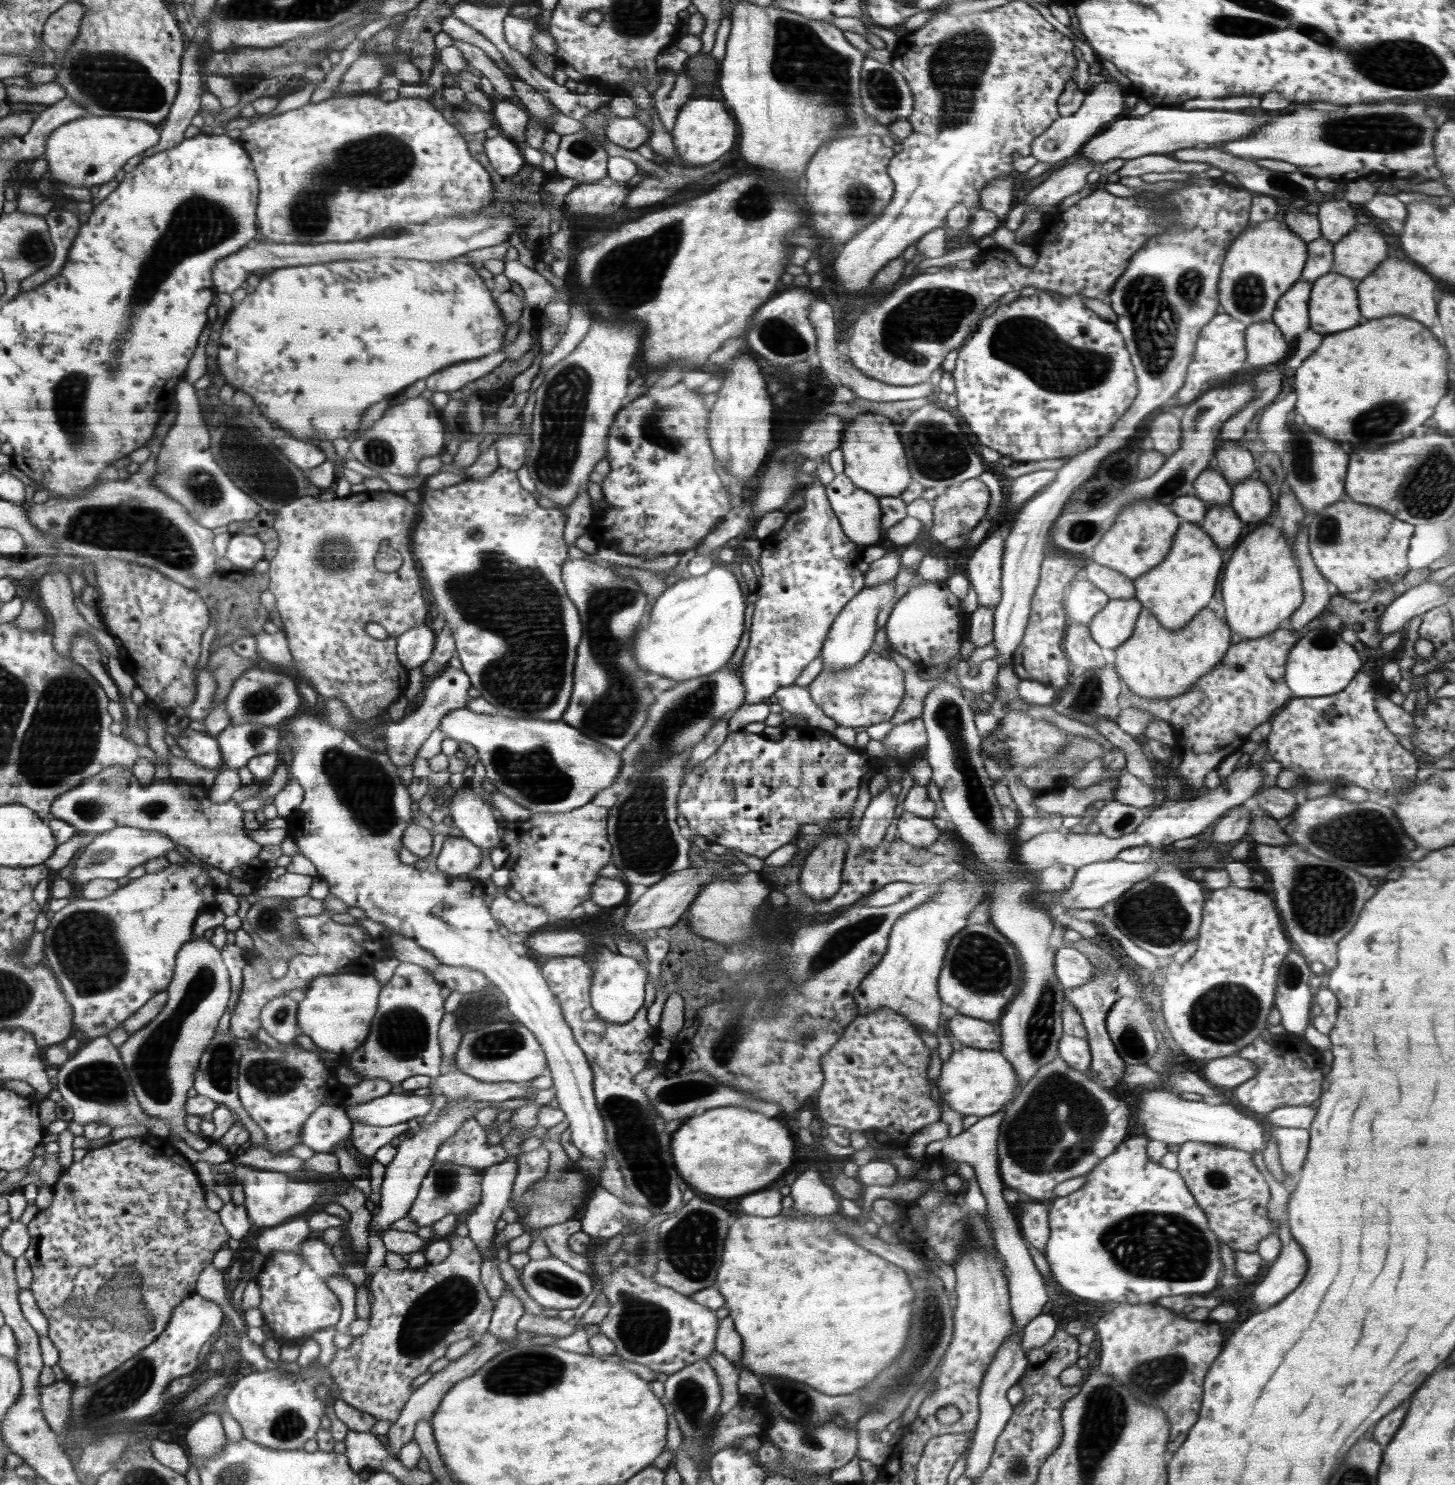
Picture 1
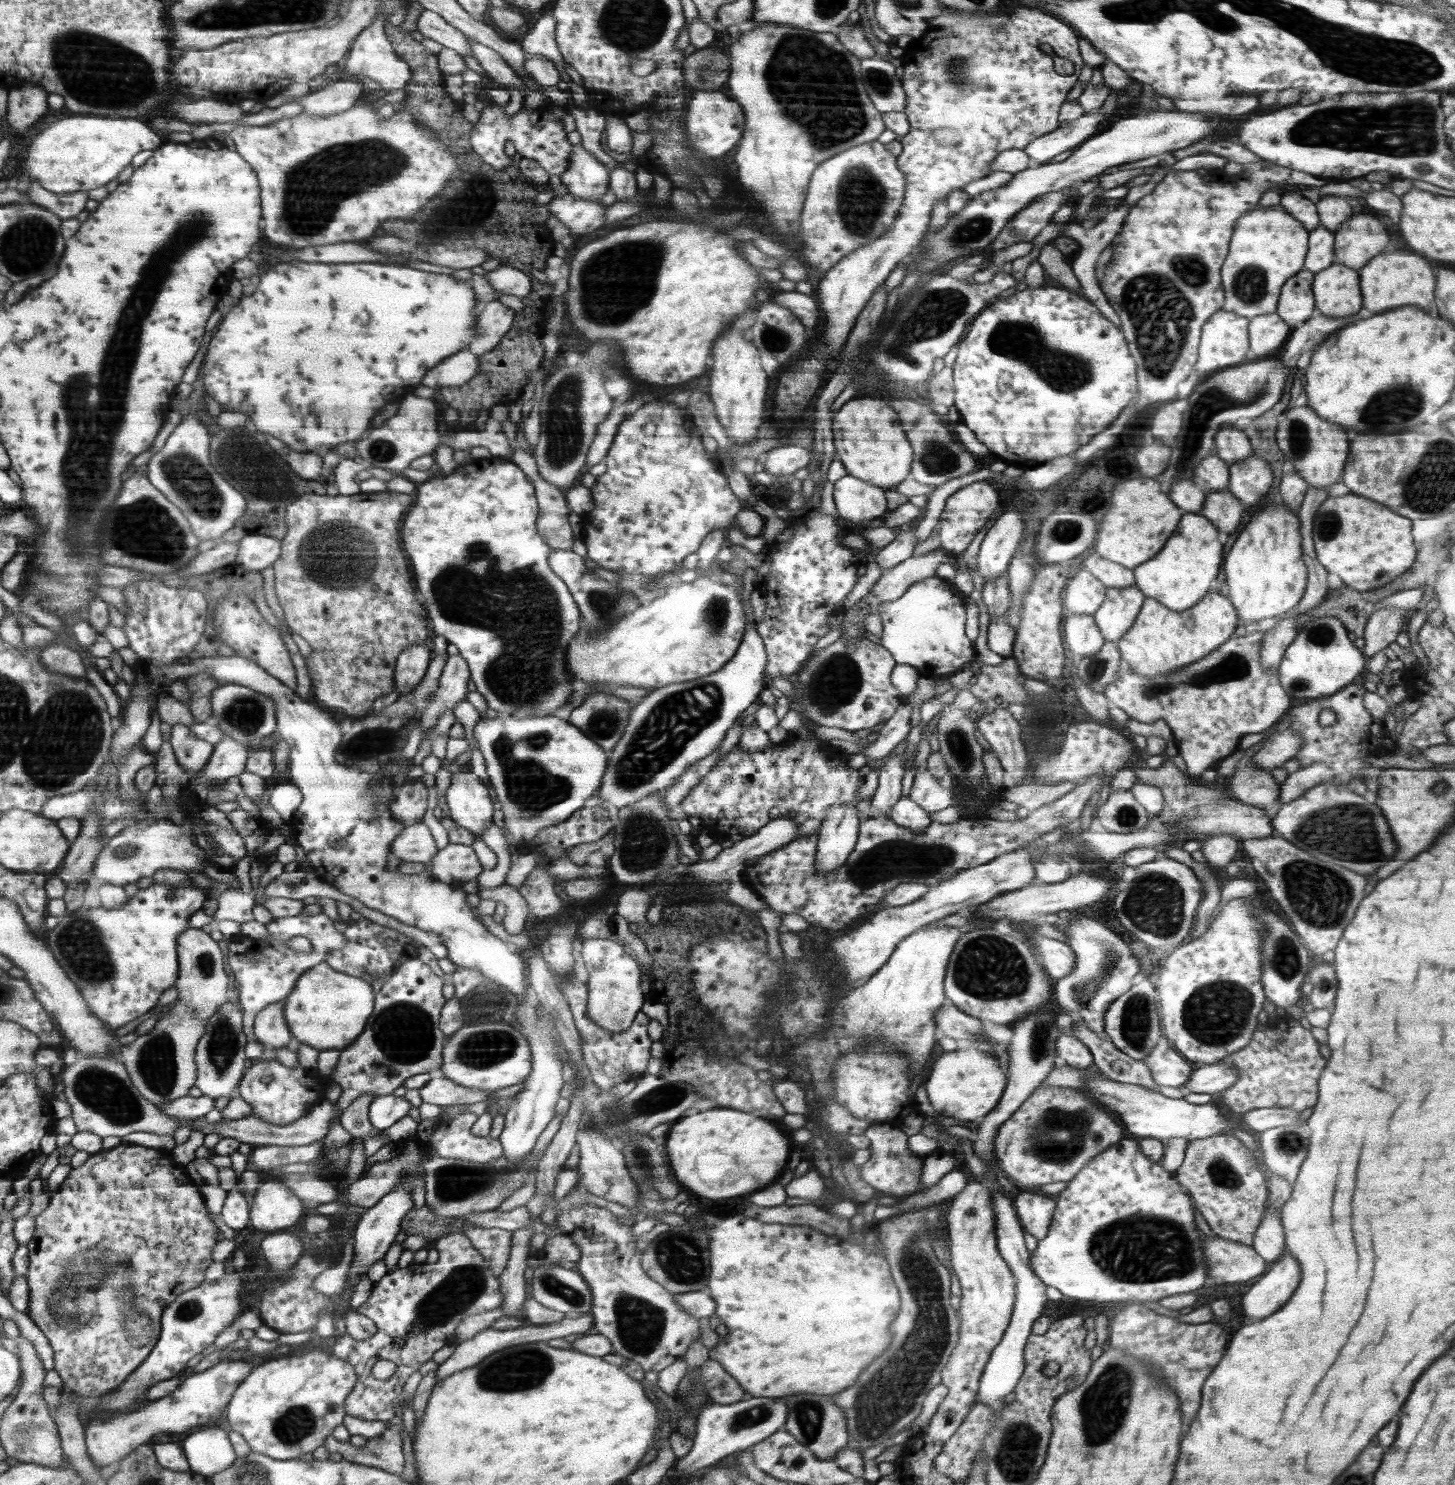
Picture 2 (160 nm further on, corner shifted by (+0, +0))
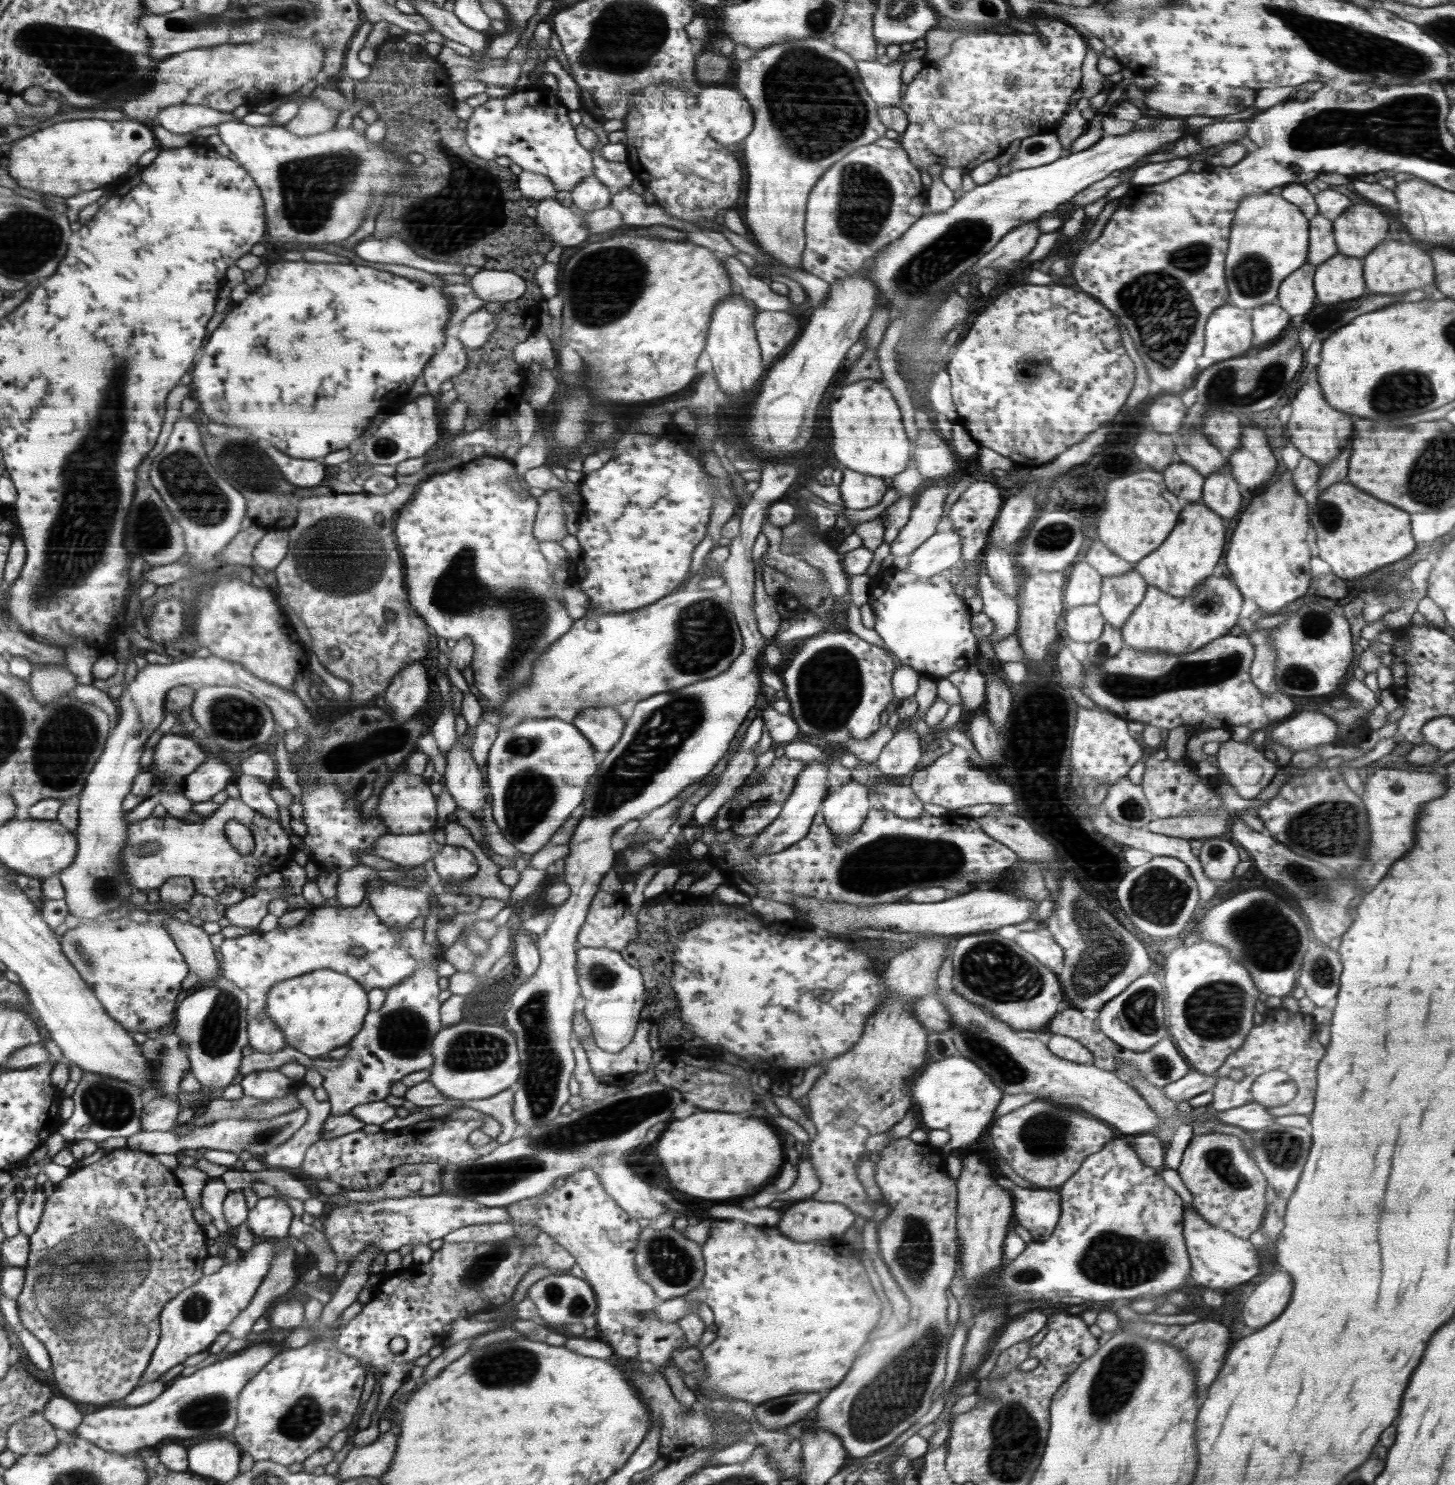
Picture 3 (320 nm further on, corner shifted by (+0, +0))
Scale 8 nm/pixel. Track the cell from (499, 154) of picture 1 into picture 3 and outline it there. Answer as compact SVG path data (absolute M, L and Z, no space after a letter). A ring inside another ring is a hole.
M546 86L534 87L520 92L513 92L504 98L492 98L474 107L474 112L463 125L461 135L466 139L466 144L476 156L484 160L496 160L498 156L508 156L511 162L518 164L523 170L531 170L547 176L557 188L557 191L570 191L580 184L582 180L593 174L595 170L594 156L591 152L574 138L574 126L568 122L568 108L566 106L552 106L552 94Z

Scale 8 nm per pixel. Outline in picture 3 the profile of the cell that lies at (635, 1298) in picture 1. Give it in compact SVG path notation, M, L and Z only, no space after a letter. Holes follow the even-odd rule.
M584 1169L569 1175L563 1186L552 1192L544 1193L541 1199L536 1197L519 1200L505 1207L514 1226L533 1224L542 1232L554 1238L575 1258L575 1263L589 1280L593 1291L598 1297L598 1332L604 1334L604 1339L616 1354L622 1359L635 1358L642 1362L650 1362L658 1369L672 1364L672 1353L680 1347L685 1339L685 1331L677 1322L662 1322L653 1311L659 1304L656 1293L637 1275L636 1248L637 1238L643 1227L643 1222L630 1216L608 1193L601 1183L595 1170Z

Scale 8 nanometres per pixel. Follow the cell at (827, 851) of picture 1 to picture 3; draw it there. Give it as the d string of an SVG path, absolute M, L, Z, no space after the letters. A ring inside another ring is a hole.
M854 780L825 797L820 810L836 843L848 840L864 824L872 803L868 787Z

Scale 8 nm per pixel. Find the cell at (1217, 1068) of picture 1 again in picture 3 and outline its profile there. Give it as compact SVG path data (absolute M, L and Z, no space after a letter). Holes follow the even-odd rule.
M1191 1069L1180 1080L1164 1086L1163 1093L1166 1098L1173 1100L1175 1103L1180 1102L1180 1100L1189 1101L1202 1092L1212 1090L1216 1081L1215 1074L1202 1074Z

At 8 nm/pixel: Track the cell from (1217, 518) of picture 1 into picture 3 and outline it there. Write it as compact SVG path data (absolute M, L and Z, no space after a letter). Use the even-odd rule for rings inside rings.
M1226 465L1226 470L1205 476L1200 502L1211 511L1217 512L1228 523L1228 518L1236 516L1242 504L1242 496L1237 486L1238 481Z

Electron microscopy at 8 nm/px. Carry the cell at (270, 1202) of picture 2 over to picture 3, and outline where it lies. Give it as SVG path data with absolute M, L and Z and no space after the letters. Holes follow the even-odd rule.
M259 1197L256 1206L249 1210L247 1220L249 1230L259 1239L274 1237L281 1239L288 1236L292 1210L278 1197Z

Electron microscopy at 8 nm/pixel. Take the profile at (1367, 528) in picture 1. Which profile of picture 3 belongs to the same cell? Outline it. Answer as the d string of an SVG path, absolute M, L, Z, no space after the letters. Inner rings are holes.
M1344 482L1331 484L1323 490L1317 498L1317 503L1310 506L1309 522L1312 524L1311 535L1313 549L1320 550L1316 554L1330 564L1332 572L1340 578L1348 580L1362 579L1371 572L1382 570L1382 566L1400 560L1402 556L1410 554L1416 548L1416 542L1410 534L1410 514L1394 508L1382 500L1370 496L1356 486Z

